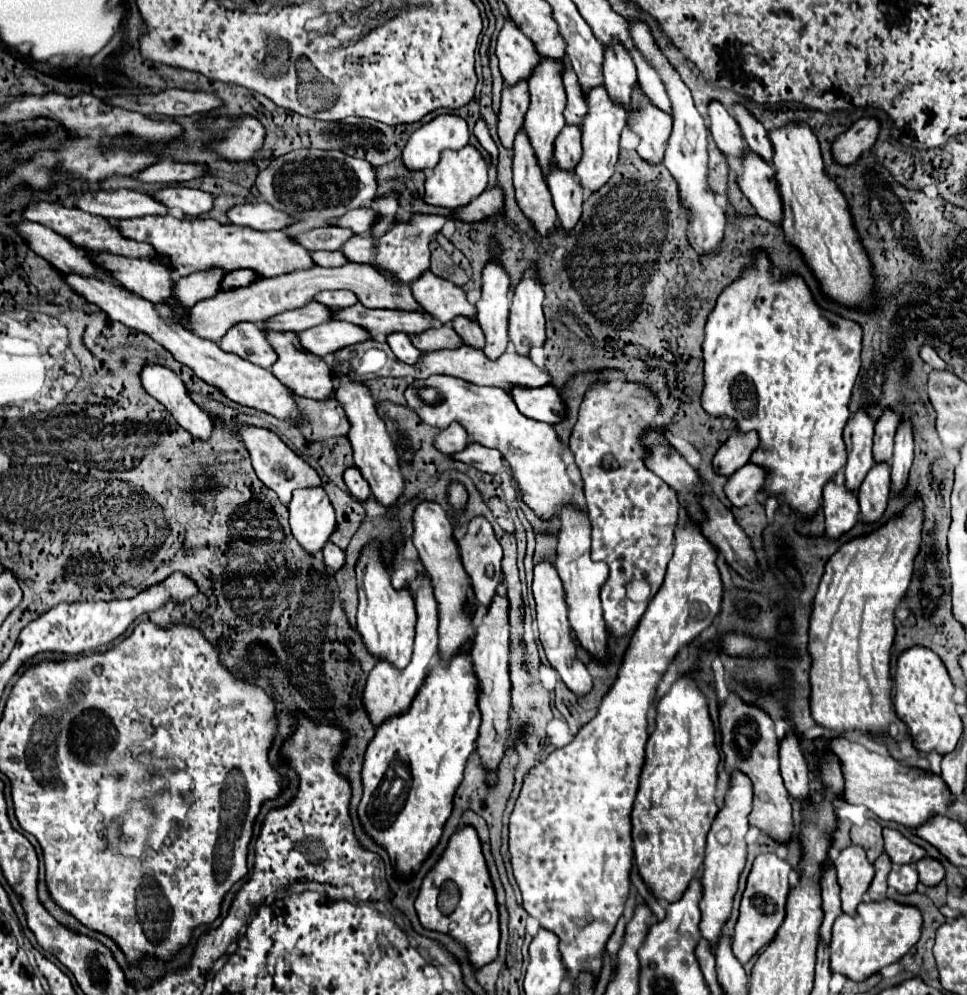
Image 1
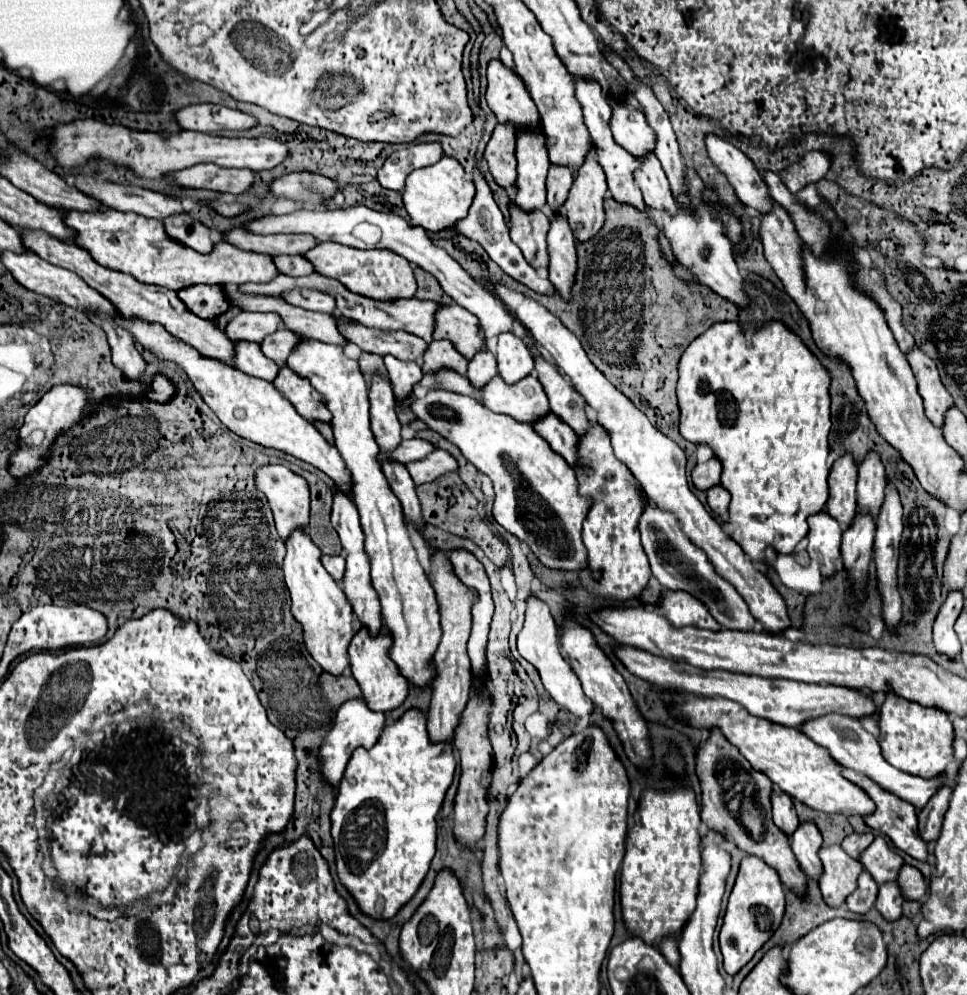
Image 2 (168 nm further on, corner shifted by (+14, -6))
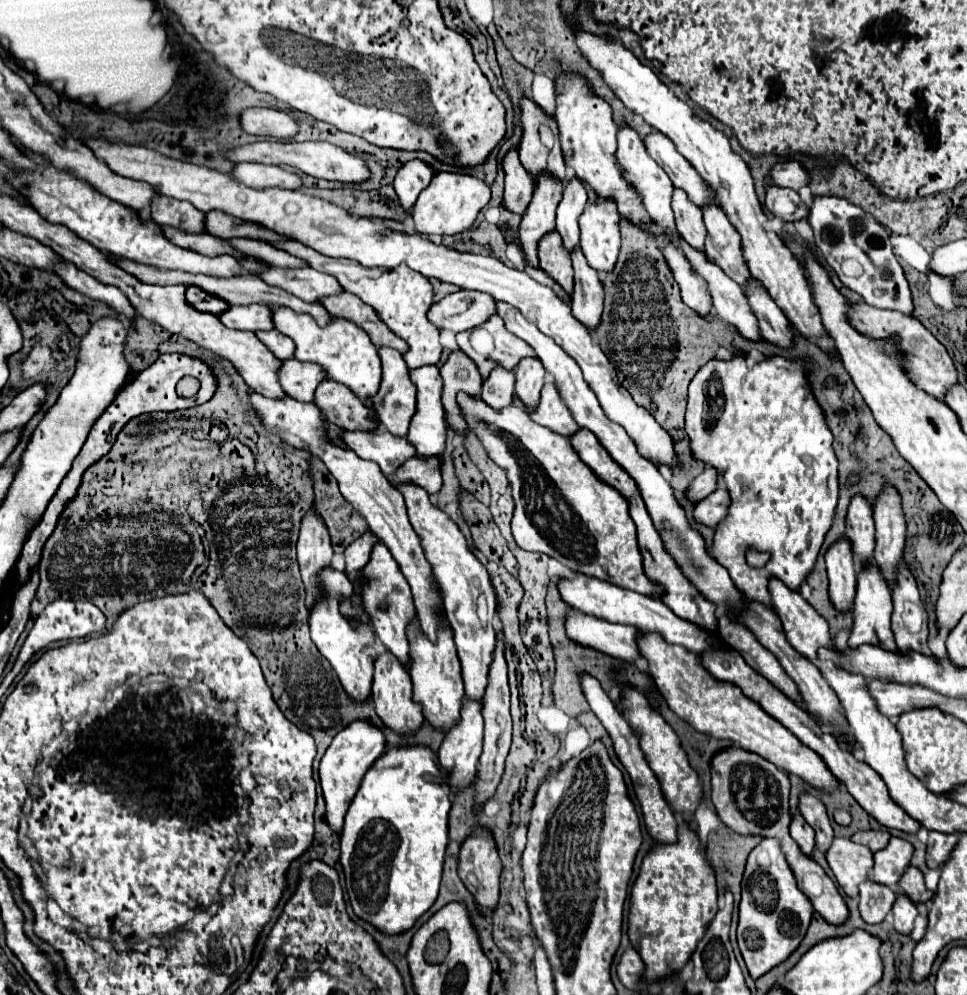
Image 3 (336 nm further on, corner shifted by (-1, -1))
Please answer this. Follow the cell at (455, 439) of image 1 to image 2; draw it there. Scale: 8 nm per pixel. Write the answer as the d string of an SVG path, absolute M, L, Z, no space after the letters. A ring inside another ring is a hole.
M415 437L415 439L409 439L409 441L401 441L401 447L397 447L397 451L393 451L393 459L401 461L401 463L411 463L411 461L425 459L435 449L437 447L431 441Z

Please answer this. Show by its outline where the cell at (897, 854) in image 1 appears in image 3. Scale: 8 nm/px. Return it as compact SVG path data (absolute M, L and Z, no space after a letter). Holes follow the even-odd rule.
M890 838L888 846L874 854L874 868L868 874L868 878L872 882L894 888L910 864L912 852L914 848L910 842L902 838Z

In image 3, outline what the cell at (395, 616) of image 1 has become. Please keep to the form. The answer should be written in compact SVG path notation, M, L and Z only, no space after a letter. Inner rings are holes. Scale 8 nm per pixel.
M388 652L378 656L374 668L376 670L374 670L372 702L376 706L376 714L380 716L382 724L402 736L416 734L424 722L424 716L422 716L422 710L418 708L418 704L412 700L412 682L410 682L408 670L398 662L398 658L392 658L392 654L388 654Z

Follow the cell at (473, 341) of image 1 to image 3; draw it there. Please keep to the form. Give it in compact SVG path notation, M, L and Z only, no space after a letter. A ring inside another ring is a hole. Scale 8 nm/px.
M460 350L450 354L448 362L440 368L440 374L444 380L442 402L444 402L444 410L446 410L446 420L458 436L466 436L468 424L460 412L460 406L456 402L456 394L466 392L468 396L478 398L480 390L482 390L482 378L476 370L476 364Z

